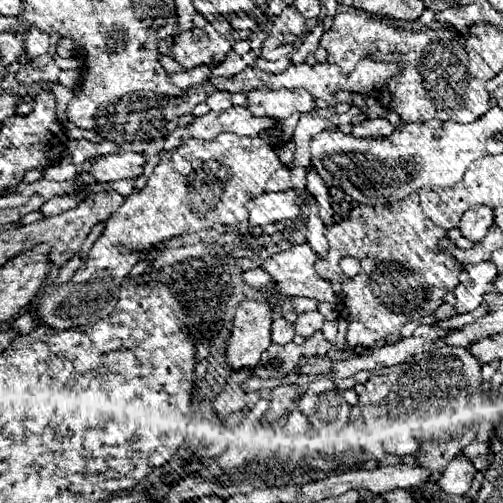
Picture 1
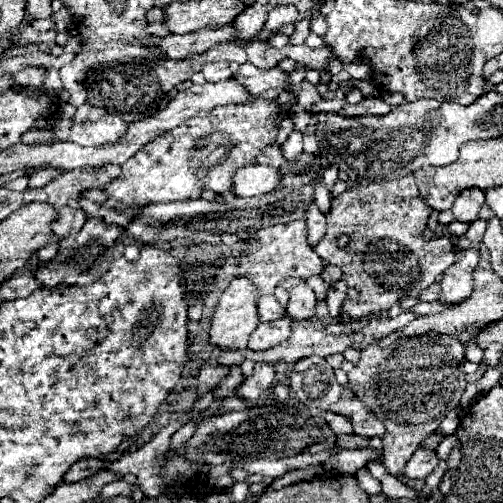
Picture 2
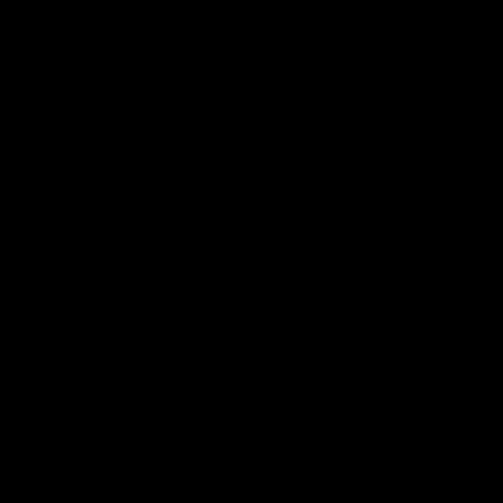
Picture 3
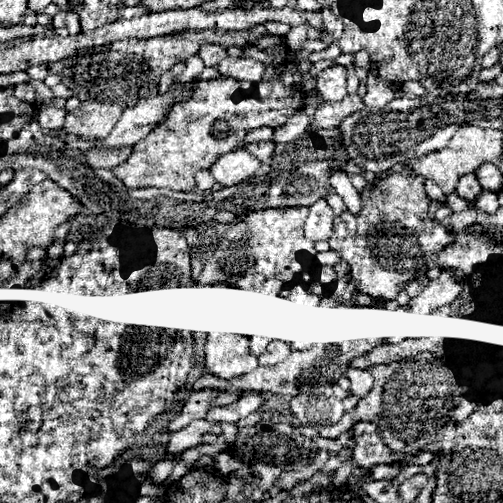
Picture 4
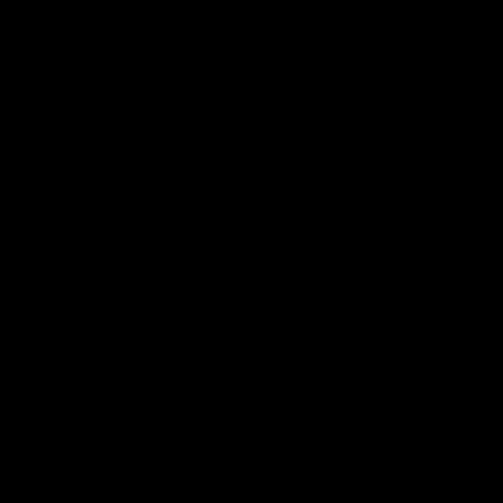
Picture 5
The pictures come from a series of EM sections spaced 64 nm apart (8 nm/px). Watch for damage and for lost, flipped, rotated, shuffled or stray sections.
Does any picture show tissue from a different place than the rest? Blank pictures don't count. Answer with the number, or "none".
none

